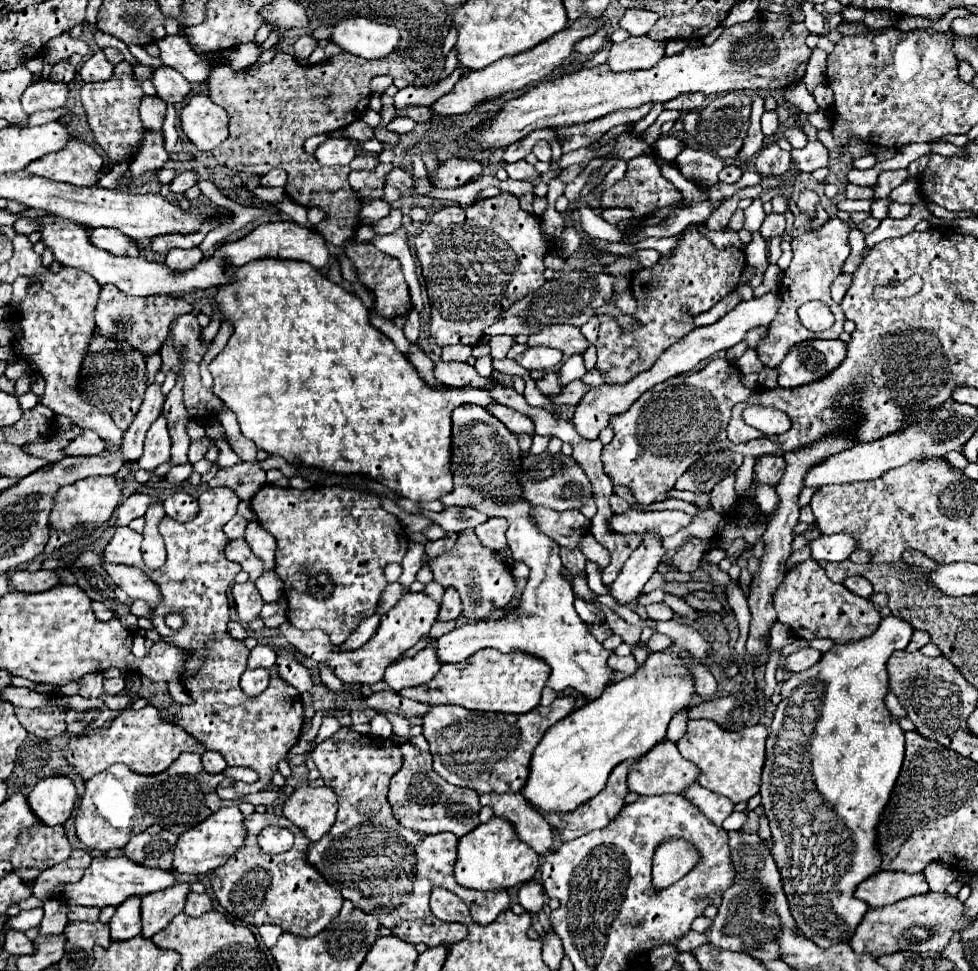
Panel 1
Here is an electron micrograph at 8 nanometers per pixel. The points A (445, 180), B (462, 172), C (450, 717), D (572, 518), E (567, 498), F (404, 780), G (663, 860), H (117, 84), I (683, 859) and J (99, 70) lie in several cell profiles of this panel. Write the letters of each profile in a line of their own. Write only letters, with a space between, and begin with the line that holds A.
A B
C
D
E
F
G I
H
J

